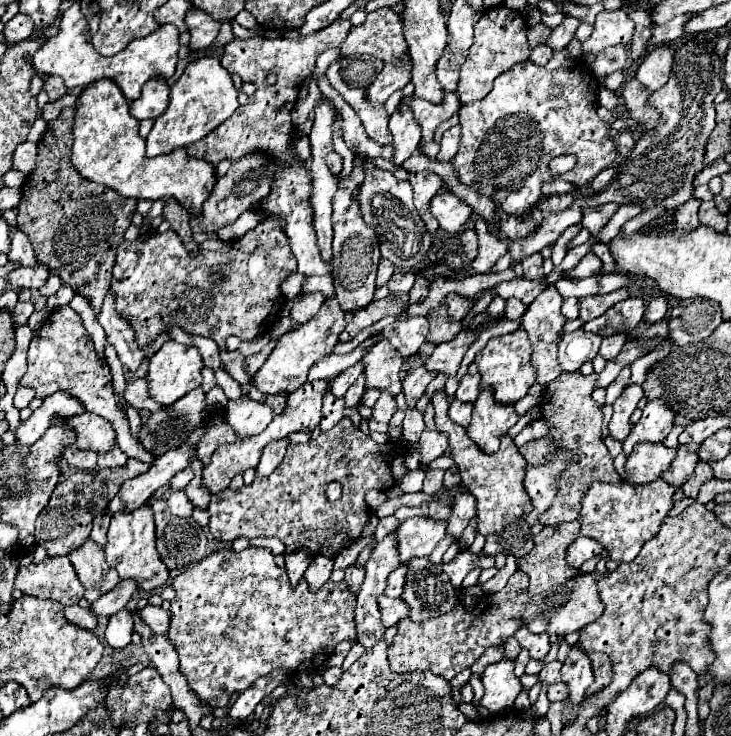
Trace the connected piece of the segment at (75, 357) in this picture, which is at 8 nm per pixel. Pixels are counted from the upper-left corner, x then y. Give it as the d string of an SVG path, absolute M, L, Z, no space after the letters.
M68 305L52 311L50 317L44 321L44 325L40 329L36 329L32 335L32 341L28 347L28 371L20 379L18 385L32 387L36 391L36 397L40 397L40 399L46 395L52 395L56 391L62 391L62 393L82 401L86 411L96 413L114 425L114 431L118 437L116 443L128 457L140 459L144 463L152 463L154 457L136 439L132 439L128 419L118 409L112 387L108 387L108 383L110 383L110 371L108 371L108 367L104 367L104 363L98 363L90 335L86 333L86 329L82 325L80 315L76 311L72 311Z

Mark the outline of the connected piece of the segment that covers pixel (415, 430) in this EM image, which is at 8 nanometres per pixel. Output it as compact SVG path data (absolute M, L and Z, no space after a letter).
M403 392L396 397L398 409L404 411L403 440L409 444L416 443L421 433L426 430L423 414L417 409L410 409L406 405Z

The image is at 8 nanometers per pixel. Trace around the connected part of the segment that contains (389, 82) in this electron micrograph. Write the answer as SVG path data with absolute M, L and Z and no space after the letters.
M406 57L406 61L398 61L398 65L384 65L366 89L366 101L372 105L384 103L394 91L402 89L410 81L410 69L410 57Z

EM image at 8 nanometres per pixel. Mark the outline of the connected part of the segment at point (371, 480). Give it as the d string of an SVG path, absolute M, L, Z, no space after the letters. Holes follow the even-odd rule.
M344 417L336 427L332 427L326 433L320 433L316 439L298 445L288 445L282 463L268 477L256 477L252 485L242 487L234 493L228 489L214 493L208 505L210 533L218 541L234 541L236 537L248 537L248 539L278 537L286 545L286 553L302 549L310 555L334 557L334 553L348 547L360 537L362 527L370 517L368 505L364 503L364 493L370 489L386 491L392 485L396 485L406 475L406 457L408 457L408 449L402 447L402 443L394 443L392 447L388 443L378 445L368 435L364 435L350 421L350 417ZM330 481L338 481L344 489L342 497L334 503L330 503L324 495L326 485Z

